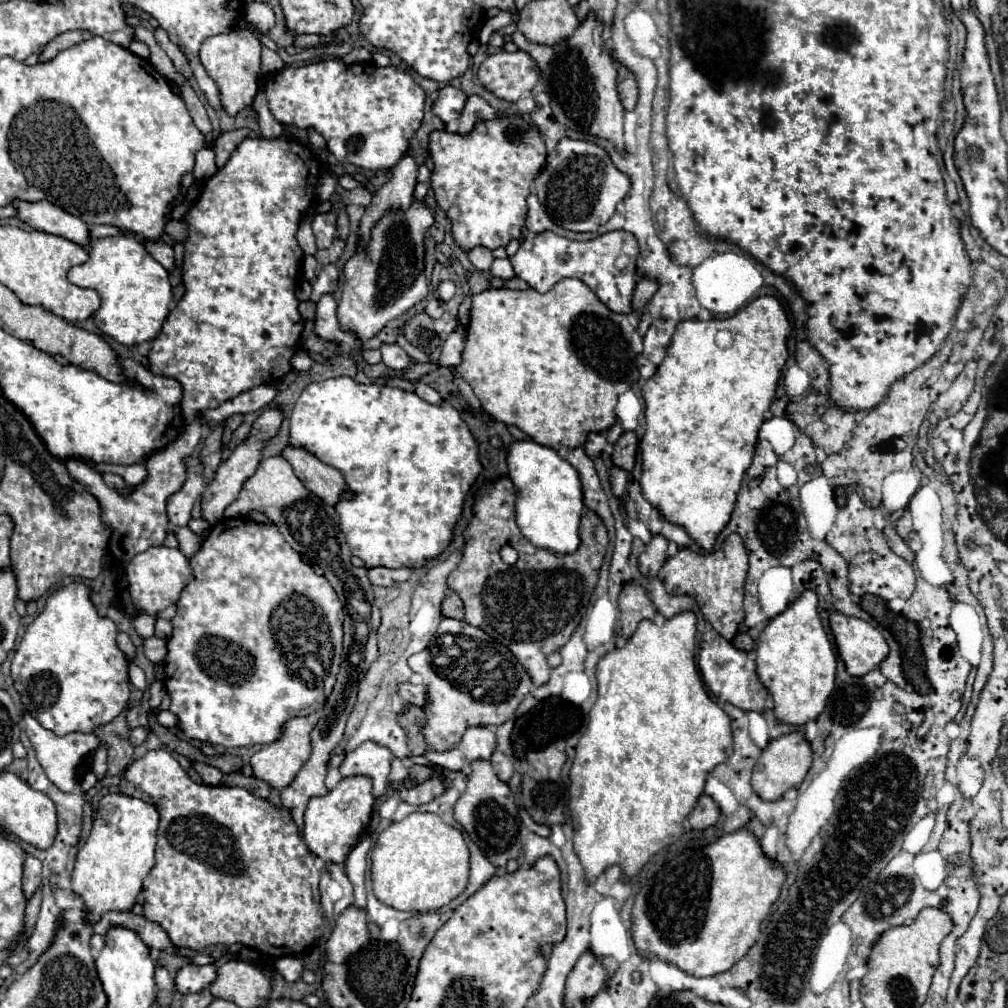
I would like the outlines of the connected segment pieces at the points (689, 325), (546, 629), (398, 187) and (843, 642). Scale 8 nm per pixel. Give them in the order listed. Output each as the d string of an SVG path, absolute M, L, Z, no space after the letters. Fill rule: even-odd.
M760 296L730 318L682 320L676 326L662 364L642 388L646 404L646 428L640 440L644 470L640 478L642 494L664 514L666 520L684 526L704 550L714 546L716 536L728 524L742 476L752 464L758 430L776 394L780 370L788 360L788 334L790 322L786 310L774 296ZM718 330L734 334L728 348L716 346L714 336Z
M508 476L490 480L480 486L480 490L474 496L472 504L472 520L468 522L464 530L464 548L462 548L462 558L456 570L448 576L448 586L462 598L466 616L464 620L504 644L518 660L520 664L528 670L532 676L532 682L536 686L548 682L550 676L550 666L546 658L552 652L558 652L572 636L572 632L580 626L590 598L596 588L598 572L604 562L606 550L608 550L608 532L604 528L604 522L600 516L592 510L584 510L582 520L580 520L580 546L572 554L554 554L544 548L536 548L532 542L528 542L514 520L514 500L516 500L516 488L510 482ZM504 544L510 544L516 548L520 554L518 562L514 566L508 566L500 560L500 548Z
M406 154L392 168L390 180L372 198L370 208L366 208L366 212L362 216L358 234L362 238L368 238L370 236L370 228L374 226L374 222L384 212L388 212L390 208L408 208L410 202L412 202L412 194L414 194L416 182L418 182L418 164L416 164L412 154Z
M832 612L830 628L838 646L838 654L852 676L868 674L888 656L890 648L884 636L880 636L880 632L866 620Z

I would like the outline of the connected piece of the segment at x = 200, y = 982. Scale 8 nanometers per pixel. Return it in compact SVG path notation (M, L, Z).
M184 964L176 974L176 990L180 994L192 994L208 988L216 978L216 966L196 966Z

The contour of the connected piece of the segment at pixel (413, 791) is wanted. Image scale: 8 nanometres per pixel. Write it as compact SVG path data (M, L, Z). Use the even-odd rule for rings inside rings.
M436 774L434 778L426 780L420 786L400 788L398 796L400 796L402 802L408 802L408 804L426 804L426 802L434 800L436 796L440 796L442 792L444 792L444 786L440 784L440 774Z

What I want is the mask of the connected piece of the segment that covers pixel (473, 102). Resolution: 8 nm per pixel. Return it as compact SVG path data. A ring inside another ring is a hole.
M470 96L460 114L458 132L460 132L460 136L466 136L476 126L476 120L494 120L494 118L496 118L496 110L484 98Z

